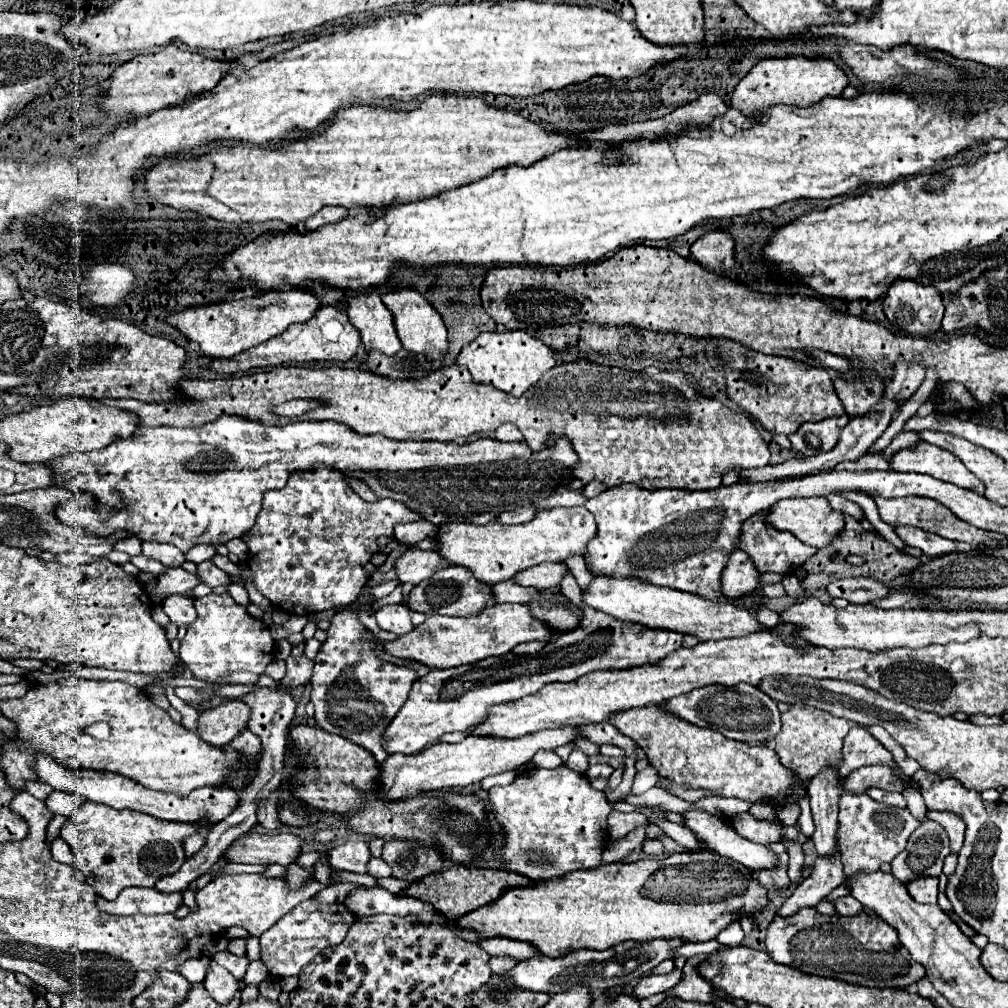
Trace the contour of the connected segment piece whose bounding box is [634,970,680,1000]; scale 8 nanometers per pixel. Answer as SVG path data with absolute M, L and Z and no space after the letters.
M672 970L670 974L664 974L664 976L648 974L648 976L644 976L644 978L634 986L634 996L636 996L638 1000L642 1000L642 998L648 998L648 996L652 996L652 994L666 992L666 990L670 990L672 986L676 986L678 980L680 980L680 970Z

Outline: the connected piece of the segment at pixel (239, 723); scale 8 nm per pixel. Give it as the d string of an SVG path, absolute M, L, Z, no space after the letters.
M228 698L218 708L200 714L198 734L212 746L224 748L242 728L246 728L248 720L250 706L240 698Z

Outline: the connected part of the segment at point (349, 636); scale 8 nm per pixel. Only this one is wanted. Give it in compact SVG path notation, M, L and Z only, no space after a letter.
M344 608L330 620L328 638L314 660L316 666L310 700L316 710L314 720L322 730L344 736L346 740L366 748L374 754L376 762L382 764L388 758L388 752L384 752L380 744L384 728L388 728L406 702L412 684L418 680L418 672L406 664L398 666L384 662L378 656L376 648L380 642L358 620L360 610L362 608Z

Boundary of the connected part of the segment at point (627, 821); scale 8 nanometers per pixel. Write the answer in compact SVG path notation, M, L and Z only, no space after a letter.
M634 810L634 812L612 812L608 816L608 836L612 840L620 840L624 838L630 830L638 828L638 826L646 826L650 824L650 818L642 812L642 810Z

